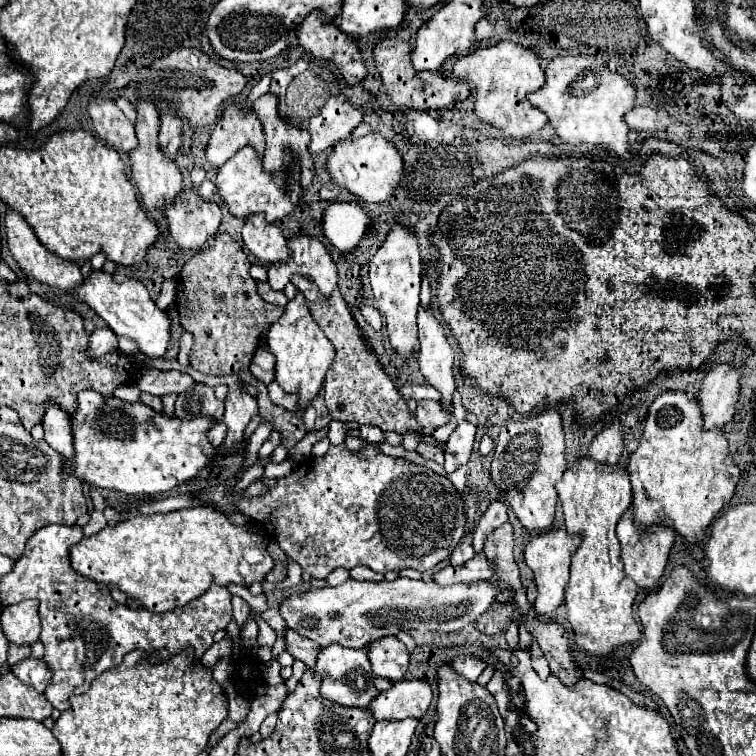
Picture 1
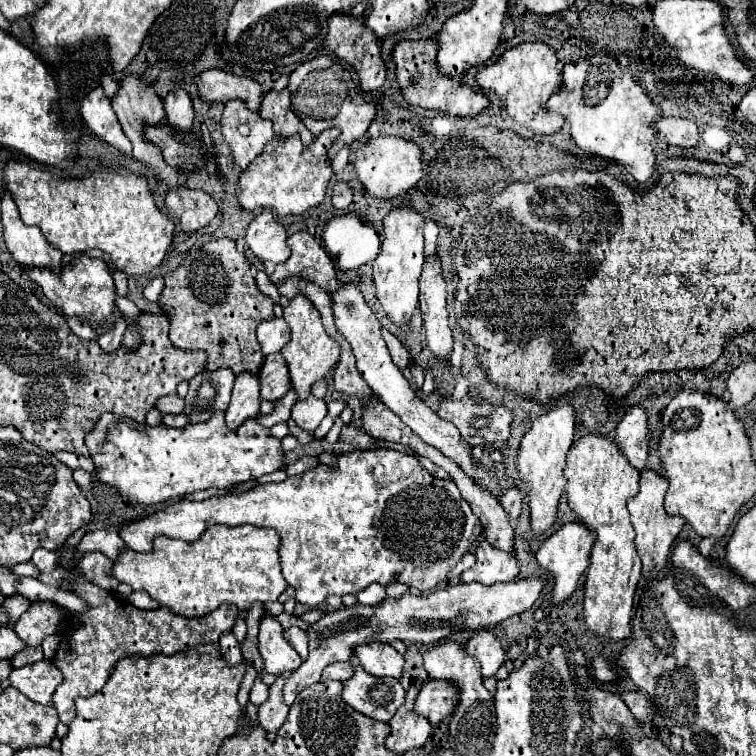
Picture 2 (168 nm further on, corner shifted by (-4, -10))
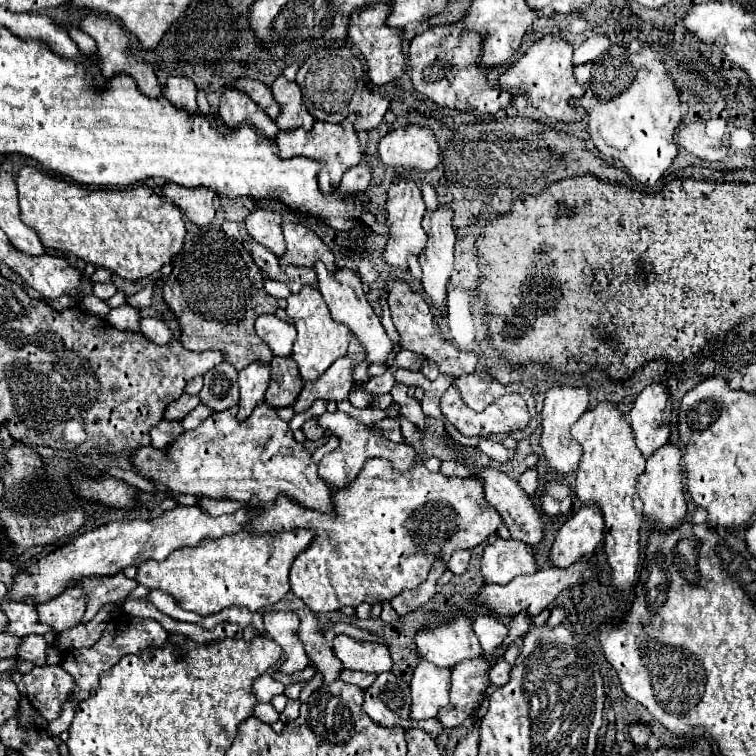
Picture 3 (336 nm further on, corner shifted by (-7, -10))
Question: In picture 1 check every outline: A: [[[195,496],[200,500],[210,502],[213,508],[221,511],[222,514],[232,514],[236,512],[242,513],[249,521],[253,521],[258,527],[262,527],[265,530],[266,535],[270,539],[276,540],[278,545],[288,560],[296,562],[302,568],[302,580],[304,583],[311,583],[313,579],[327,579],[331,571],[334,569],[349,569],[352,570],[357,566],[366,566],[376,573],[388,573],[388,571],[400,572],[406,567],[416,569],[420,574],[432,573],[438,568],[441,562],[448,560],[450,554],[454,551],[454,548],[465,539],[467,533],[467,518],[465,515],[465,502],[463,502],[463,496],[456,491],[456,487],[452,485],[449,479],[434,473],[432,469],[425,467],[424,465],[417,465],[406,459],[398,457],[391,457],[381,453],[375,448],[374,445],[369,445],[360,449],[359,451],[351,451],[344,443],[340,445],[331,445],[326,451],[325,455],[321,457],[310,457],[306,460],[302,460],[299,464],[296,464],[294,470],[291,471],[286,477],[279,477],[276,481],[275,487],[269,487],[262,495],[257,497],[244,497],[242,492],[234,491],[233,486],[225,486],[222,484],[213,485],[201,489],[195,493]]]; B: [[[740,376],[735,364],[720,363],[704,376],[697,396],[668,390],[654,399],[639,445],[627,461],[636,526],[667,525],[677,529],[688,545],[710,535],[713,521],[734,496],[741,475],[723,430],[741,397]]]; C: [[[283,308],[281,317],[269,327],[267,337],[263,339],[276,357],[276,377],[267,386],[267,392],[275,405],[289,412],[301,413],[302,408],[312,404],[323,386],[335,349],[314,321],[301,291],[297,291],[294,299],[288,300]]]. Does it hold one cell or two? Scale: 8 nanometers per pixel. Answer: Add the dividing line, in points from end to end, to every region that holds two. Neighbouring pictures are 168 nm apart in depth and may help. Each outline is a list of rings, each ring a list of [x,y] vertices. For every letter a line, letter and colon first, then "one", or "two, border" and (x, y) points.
A: one
B: two, border (697, 396), (703, 425), (707, 428), (722, 428)
C: two, border (275, 380), (283, 390), (293, 393), (298, 398), (298, 403), (302, 407)

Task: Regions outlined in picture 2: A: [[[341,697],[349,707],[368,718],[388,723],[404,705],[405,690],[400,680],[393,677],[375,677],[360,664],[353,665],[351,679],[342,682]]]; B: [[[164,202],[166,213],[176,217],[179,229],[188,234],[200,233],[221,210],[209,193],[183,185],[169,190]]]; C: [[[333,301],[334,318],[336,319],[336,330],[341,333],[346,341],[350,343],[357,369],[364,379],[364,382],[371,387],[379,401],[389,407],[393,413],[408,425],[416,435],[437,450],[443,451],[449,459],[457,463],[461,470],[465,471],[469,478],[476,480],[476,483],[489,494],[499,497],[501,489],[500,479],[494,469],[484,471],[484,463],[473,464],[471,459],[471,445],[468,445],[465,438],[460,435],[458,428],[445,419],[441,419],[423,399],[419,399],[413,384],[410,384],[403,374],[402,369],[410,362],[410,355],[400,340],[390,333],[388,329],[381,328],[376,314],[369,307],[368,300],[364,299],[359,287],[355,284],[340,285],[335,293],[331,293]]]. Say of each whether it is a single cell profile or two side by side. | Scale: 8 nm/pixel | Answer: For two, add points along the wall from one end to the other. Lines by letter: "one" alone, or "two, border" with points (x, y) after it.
A: one
B: one
C: two, border (381, 328), (381, 336), (391, 361), (400, 370)

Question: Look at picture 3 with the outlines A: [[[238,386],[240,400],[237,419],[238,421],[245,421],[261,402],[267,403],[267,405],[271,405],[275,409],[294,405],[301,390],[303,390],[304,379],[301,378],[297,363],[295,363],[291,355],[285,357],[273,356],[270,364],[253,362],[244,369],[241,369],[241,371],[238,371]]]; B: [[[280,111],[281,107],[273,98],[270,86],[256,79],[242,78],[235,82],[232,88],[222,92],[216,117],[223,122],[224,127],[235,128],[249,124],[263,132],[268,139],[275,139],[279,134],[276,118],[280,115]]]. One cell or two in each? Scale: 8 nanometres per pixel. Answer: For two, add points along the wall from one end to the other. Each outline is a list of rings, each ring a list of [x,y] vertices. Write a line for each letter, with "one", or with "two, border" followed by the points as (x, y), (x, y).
A: two, border (270, 364), (270, 379), (263, 397), (264, 401)
B: two, border (233, 88), (242, 90), (275, 120)

